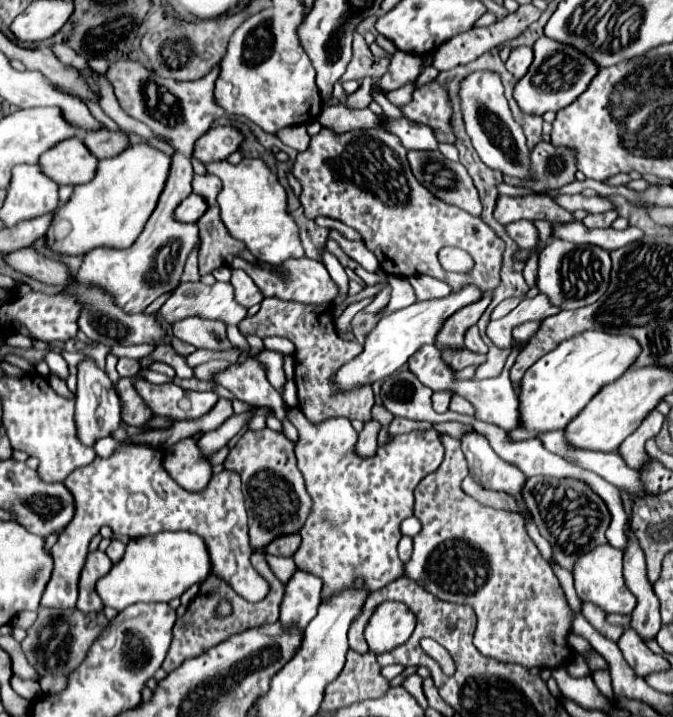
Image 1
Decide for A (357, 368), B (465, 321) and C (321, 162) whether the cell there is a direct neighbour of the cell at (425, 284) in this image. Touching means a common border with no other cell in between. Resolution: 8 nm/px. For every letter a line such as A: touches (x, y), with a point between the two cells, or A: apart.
A: touches (434, 298)
B: apart
C: touches (434, 277)

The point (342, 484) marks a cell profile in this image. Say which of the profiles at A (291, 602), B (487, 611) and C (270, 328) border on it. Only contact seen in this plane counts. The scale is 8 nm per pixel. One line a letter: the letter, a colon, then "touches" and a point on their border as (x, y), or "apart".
A: touches (317, 577)
B: touches (428, 473)
C: touches (321, 420)

